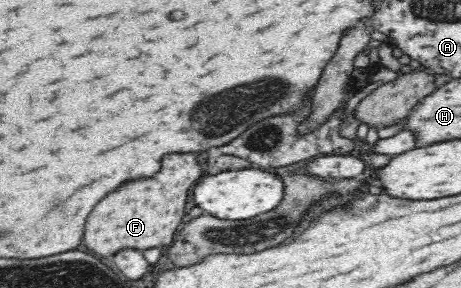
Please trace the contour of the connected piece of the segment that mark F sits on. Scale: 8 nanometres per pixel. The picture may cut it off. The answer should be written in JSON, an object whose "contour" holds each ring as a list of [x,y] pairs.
{"contour":[[[166,154],[158,174],[150,178],[138,178],[122,184],[114,194],[108,194],[92,210],[86,222],[84,246],[95,256],[110,259],[124,248],[146,250],[167,248],[174,242],[174,234],[182,224],[186,212],[186,200],[190,188],[202,176],[196,154]]]}

